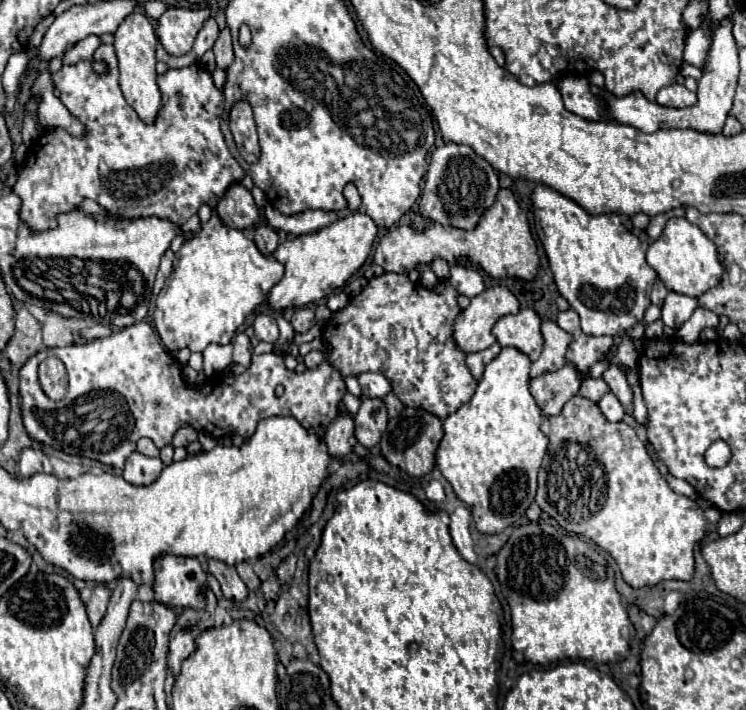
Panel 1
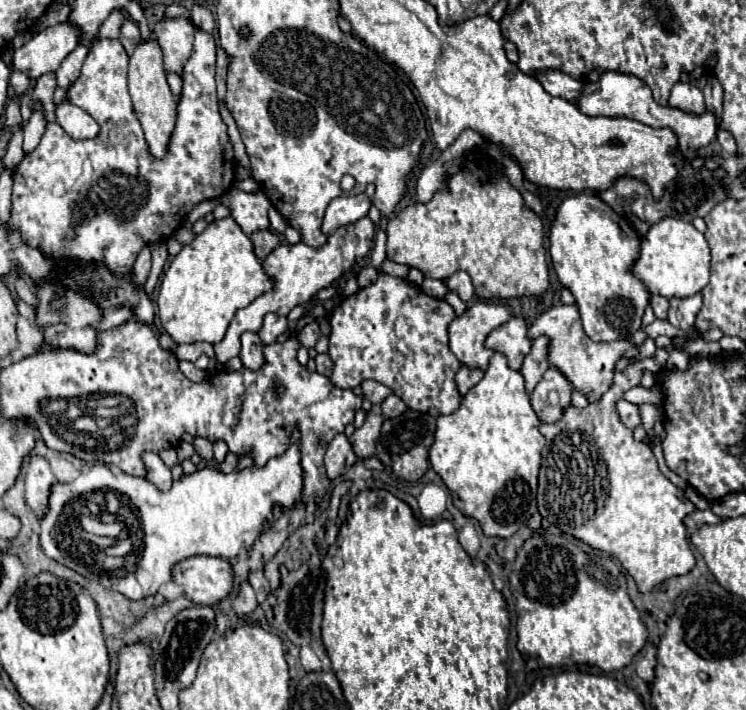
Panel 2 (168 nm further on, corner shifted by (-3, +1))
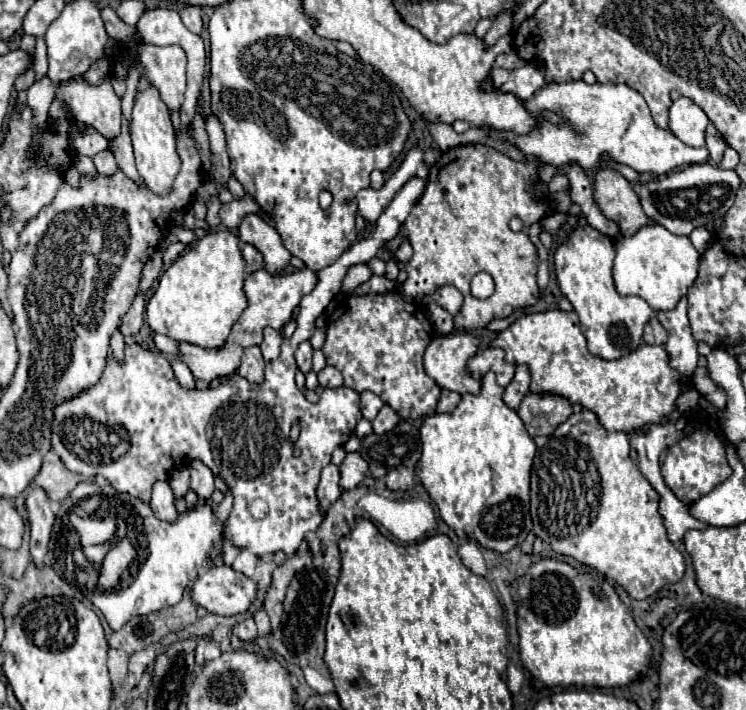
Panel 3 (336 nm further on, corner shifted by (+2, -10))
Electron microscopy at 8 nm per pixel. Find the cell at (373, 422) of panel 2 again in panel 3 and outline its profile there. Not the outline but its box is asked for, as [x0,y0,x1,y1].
[340,454,368,490]

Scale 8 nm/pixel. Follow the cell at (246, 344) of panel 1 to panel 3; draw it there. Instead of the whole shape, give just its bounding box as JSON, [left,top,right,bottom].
[238,346,264,384]

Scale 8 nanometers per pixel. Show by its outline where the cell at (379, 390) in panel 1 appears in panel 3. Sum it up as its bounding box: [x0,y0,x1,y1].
[360,392,384,420]

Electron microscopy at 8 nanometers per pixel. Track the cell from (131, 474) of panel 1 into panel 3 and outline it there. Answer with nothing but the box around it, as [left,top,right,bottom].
[150,482,178,522]

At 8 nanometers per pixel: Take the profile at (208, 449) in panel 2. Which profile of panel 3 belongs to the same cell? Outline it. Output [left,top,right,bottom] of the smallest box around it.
[190,460,214,500]

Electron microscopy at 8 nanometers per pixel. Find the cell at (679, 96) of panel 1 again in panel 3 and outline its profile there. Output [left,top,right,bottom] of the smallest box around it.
[670,98,710,146]

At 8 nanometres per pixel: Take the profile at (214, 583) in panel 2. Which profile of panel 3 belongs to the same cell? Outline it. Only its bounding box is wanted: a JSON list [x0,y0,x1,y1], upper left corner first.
[192,564,256,616]

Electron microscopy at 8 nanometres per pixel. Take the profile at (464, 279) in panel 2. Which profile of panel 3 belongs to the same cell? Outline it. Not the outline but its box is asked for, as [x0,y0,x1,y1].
[432,286,464,314]

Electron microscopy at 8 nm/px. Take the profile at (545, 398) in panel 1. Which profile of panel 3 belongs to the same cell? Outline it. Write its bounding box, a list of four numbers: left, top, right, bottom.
[516,394,572,436]

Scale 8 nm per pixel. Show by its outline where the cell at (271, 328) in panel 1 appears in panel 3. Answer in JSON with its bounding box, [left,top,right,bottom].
[260,328,282,360]

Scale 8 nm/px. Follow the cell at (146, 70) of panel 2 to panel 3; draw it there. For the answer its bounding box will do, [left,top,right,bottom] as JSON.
[132,88,180,196]

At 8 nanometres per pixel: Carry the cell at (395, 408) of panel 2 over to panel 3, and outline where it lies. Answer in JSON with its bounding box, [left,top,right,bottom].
[372,404,398,434]

